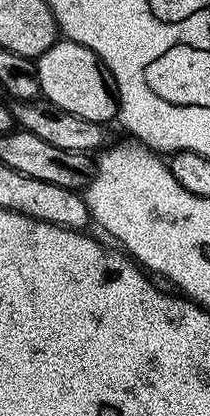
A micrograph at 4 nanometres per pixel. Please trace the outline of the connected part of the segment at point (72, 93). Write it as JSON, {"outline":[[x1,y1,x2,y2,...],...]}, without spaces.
{"outline":[[59,39,36,58,41,96,85,121,107,123,118,115,118,99,98,56,88,47,69,39]]}

